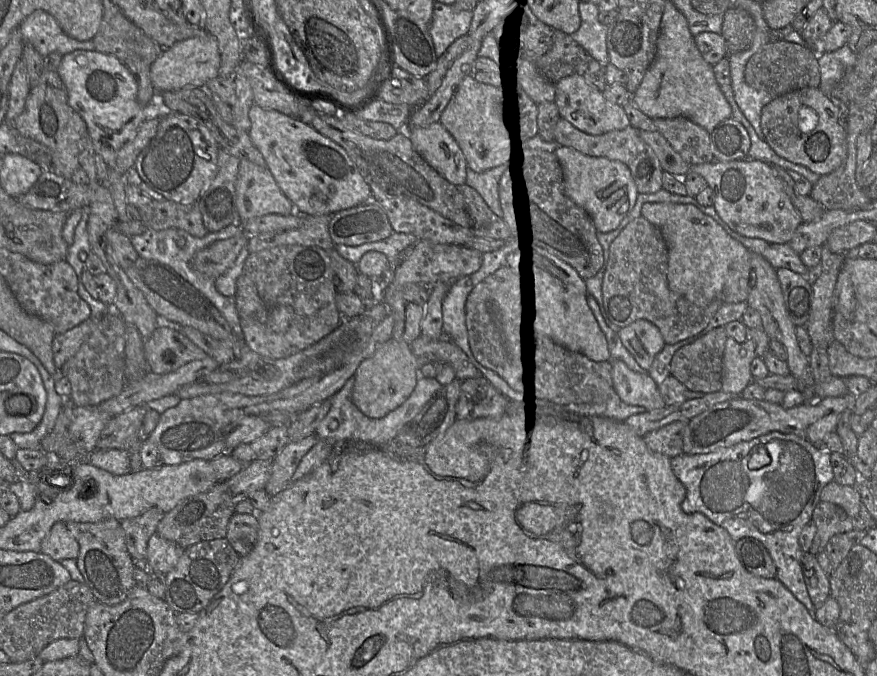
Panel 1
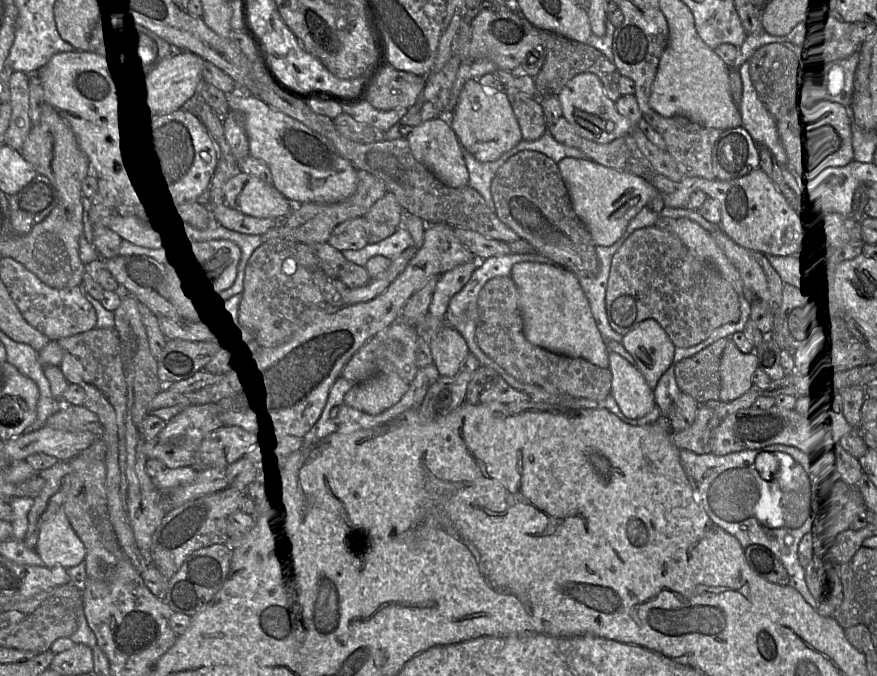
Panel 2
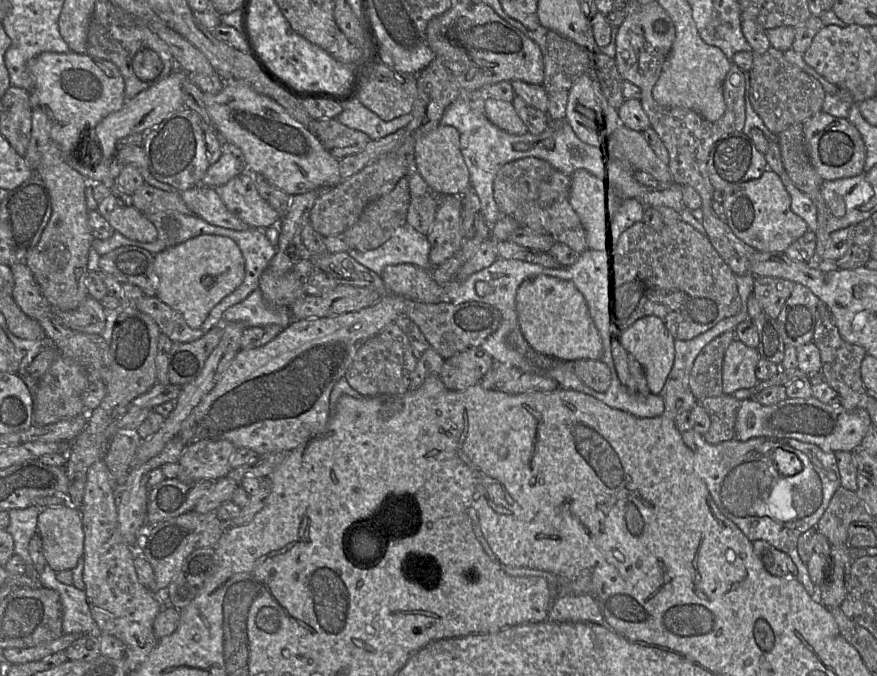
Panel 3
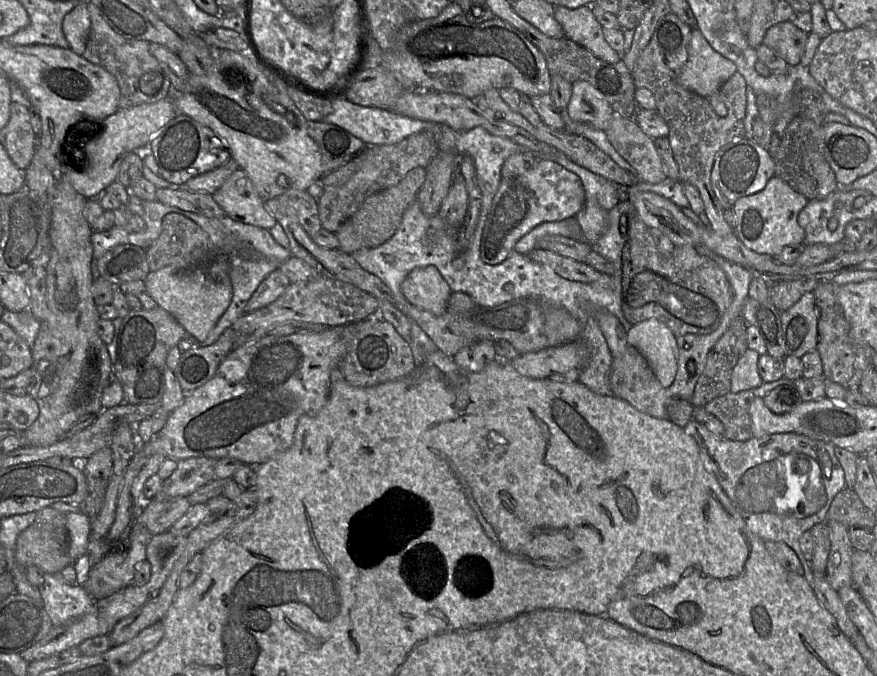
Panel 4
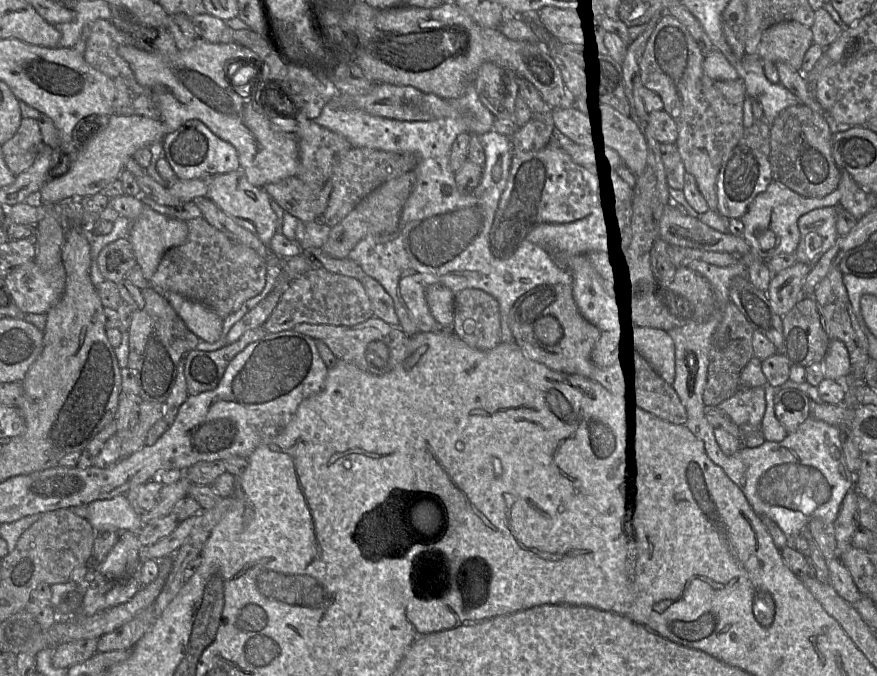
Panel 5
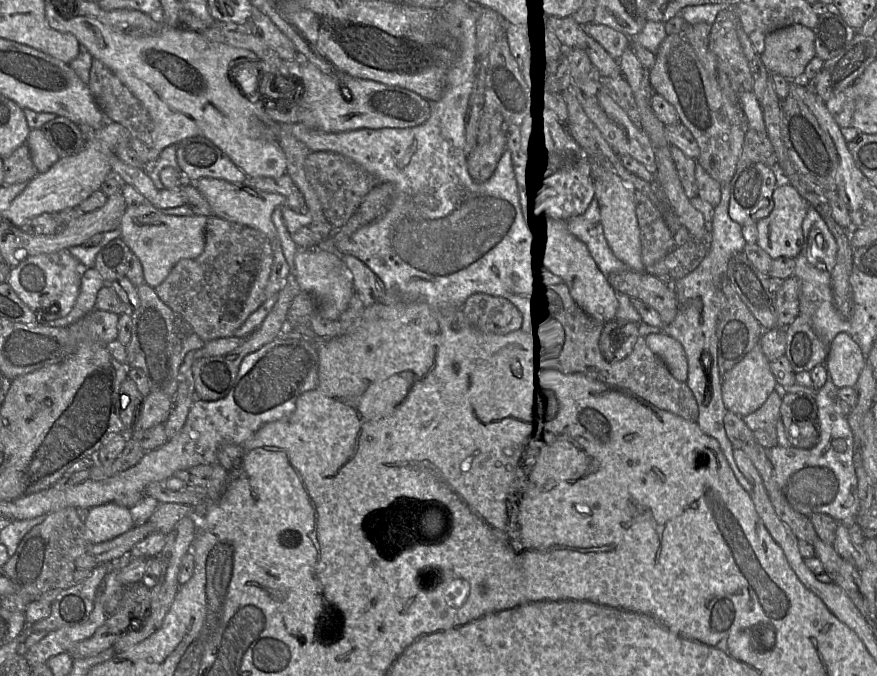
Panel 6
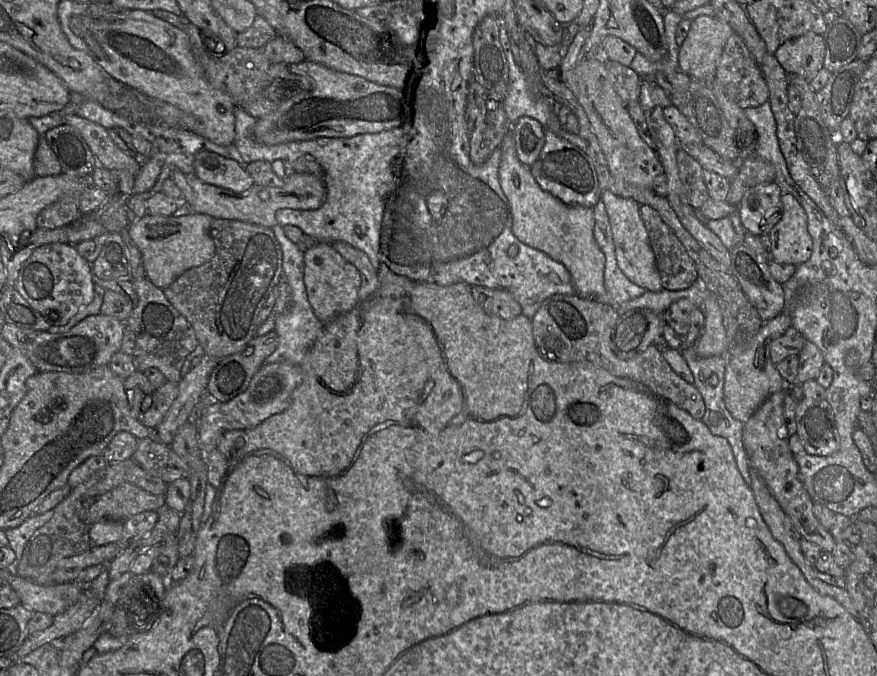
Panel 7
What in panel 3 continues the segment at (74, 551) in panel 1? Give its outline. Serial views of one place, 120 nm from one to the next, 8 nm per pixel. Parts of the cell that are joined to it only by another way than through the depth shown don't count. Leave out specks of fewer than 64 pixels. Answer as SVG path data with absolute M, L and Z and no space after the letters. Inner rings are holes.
M66 505L41 508L37 520L37 534L42 541L46 563L55 572L72 570L84 554L85 535L80 508Z

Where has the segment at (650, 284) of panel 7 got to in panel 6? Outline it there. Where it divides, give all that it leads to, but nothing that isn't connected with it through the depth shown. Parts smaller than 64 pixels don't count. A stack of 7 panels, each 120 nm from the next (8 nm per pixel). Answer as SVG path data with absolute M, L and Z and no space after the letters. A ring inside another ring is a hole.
M591 162L591 172L596 186L597 200L601 208L601 218L606 239L614 255L635 272L645 272L642 261L640 227L637 219L636 195L617 174L603 166Z

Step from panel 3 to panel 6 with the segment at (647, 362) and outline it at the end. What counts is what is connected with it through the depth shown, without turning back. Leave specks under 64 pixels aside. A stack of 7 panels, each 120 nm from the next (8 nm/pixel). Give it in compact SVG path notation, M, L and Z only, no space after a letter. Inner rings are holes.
M665 332L649 334L645 340L650 350L666 364L672 376L686 383L688 362L681 343Z

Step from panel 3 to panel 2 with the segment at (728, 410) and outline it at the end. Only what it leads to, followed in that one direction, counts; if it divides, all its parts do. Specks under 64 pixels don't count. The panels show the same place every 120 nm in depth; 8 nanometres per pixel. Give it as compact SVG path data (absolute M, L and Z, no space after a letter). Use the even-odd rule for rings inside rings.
M700 404L693 424L680 432L672 432L671 440L679 450L690 450L696 454L711 453L713 431L721 421L712 409Z

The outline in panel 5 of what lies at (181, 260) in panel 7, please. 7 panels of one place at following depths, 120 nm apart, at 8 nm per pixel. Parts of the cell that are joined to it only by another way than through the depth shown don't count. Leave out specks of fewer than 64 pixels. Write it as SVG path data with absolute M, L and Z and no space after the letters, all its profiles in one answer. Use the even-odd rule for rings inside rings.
M123 195L111 198L109 207L120 216L124 216L132 221L128 240L133 247L138 266L141 268L145 279L150 281L166 251L182 245L186 241L188 236L187 222L173 219L154 211L145 205L140 197Z

